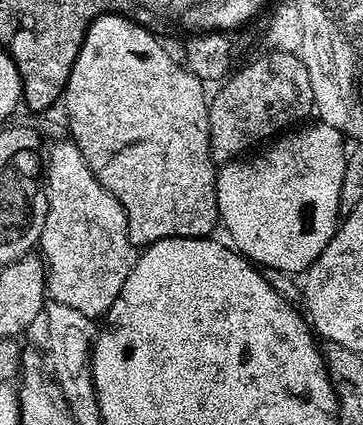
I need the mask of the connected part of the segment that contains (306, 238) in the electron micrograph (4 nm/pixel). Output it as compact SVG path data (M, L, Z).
M314 123L308 129L296 128L296 133L288 132L286 135L280 136L274 143L268 144L264 153L259 153L256 157L252 155L244 156L242 159L228 161L216 172L215 182L217 183L217 207L219 208L219 219L222 228L227 228L230 244L234 246L238 252L242 253L248 261L256 266L262 267L264 270L278 269L284 275L296 273L302 274L315 260L317 255L321 255L321 251L325 251L325 247L333 239L335 230L341 224L341 212L339 213L339 200L343 197L343 180L347 177L347 153L343 150L343 142L345 137L331 126L322 123Z

